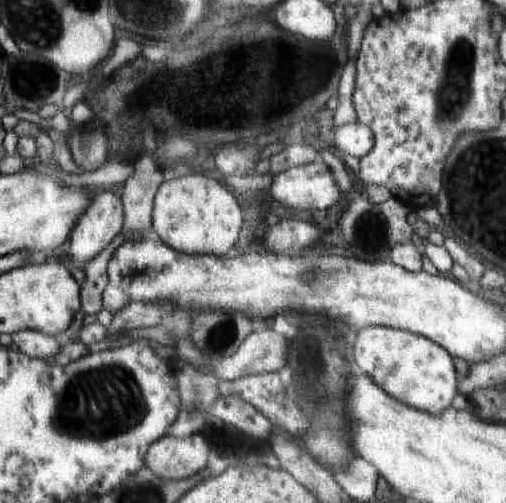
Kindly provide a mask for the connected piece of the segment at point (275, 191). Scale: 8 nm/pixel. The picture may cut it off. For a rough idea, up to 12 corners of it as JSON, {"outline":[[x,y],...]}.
{"outline":[[318,161],[274,175],[272,197],[288,207],[341,207],[342,191]]}

